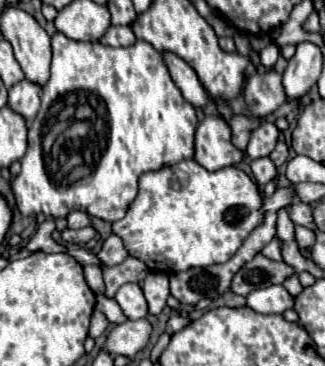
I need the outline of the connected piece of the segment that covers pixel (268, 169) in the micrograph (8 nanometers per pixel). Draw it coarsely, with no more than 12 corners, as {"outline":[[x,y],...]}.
{"outline":[[270,158],[252,160],[258,192],[276,176]]}

